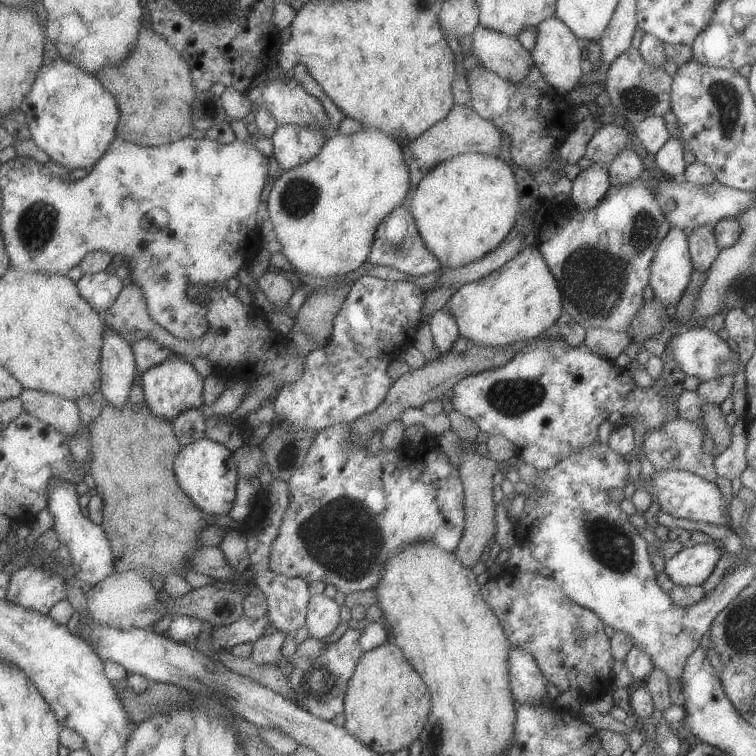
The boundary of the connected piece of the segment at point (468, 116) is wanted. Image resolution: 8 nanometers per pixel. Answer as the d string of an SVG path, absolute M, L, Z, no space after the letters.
M456 103L448 113L448 116L444 117L444 120L440 120L438 124L428 128L416 140L403 145L404 160L406 161L406 166L408 166L408 172L410 172L409 197L413 195L416 186L420 184L424 176L432 168L436 168L437 164L442 164L445 160L450 160L453 156L464 153L507 156L508 144L509 142L504 133L498 130L490 120L484 120L471 106Z

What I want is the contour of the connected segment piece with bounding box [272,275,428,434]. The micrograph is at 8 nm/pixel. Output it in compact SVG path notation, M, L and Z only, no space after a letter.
M364 275L351 284L344 304L338 316L333 317L333 333L330 342L324 346L324 354L329 358L307 358L304 374L294 384L286 384L272 400L277 420L282 426L302 428L318 434L325 428L335 424L352 423L356 418L376 410L388 394L393 384L388 374L388 365L400 358L405 348L413 346L411 340L423 323L422 306L426 300L426 292L414 283L413 278L404 280L383 280Z

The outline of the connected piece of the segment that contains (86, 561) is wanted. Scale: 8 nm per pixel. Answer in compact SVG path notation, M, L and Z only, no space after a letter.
M54 480L48 488L48 510L54 516L54 529L59 540L66 544L70 554L76 580L91 587L100 584L106 576L115 571L115 556L112 553L112 544L101 525L93 523L80 506L78 491L74 483L66 480Z

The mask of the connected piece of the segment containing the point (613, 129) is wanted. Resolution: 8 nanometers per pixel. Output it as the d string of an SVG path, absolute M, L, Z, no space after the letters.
M602 125L588 142L586 158L608 168L614 159L631 144L630 134L623 126Z

